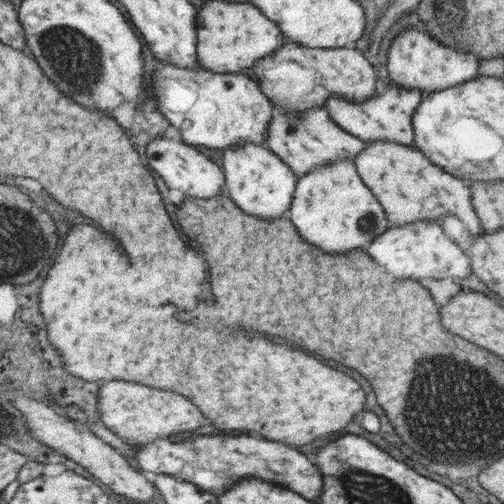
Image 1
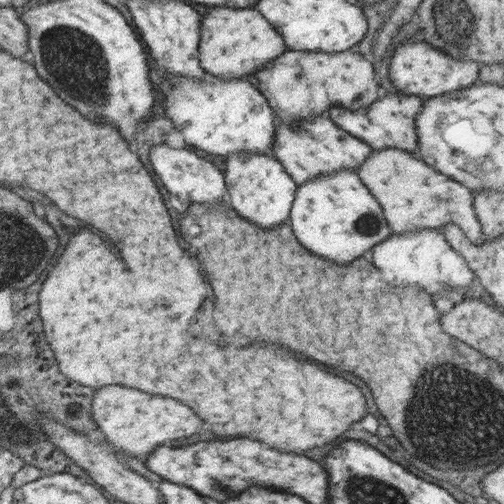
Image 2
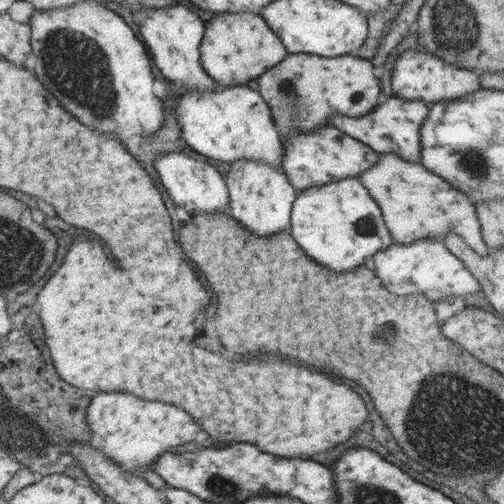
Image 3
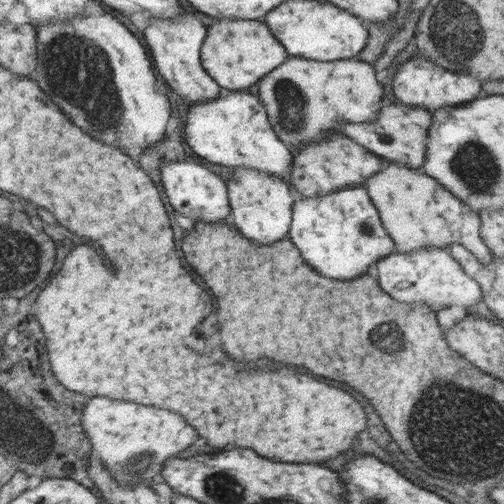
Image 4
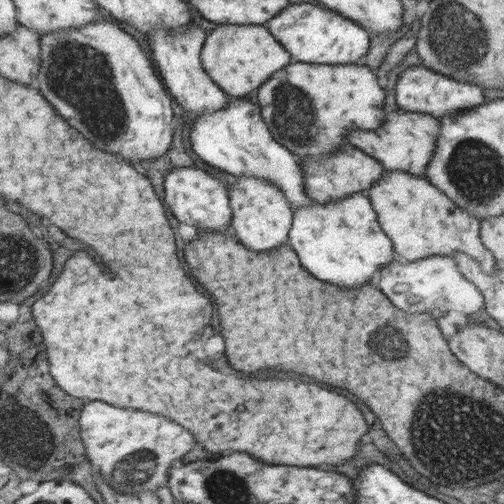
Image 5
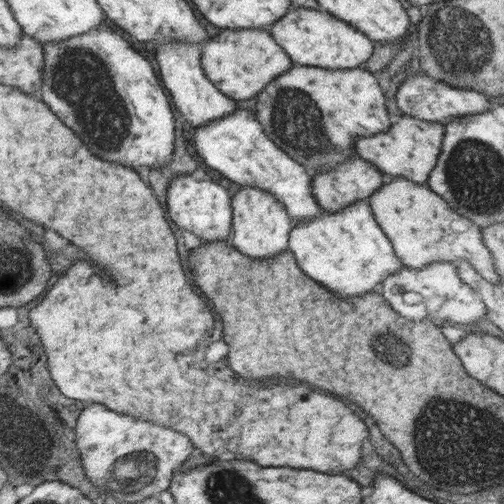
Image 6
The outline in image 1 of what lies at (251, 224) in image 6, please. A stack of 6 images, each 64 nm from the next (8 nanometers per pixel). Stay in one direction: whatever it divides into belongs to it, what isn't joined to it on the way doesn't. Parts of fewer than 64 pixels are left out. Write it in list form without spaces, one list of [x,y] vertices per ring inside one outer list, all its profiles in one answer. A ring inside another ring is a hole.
[[[245,144],[245,146],[229,146],[223,150],[223,174],[227,176],[227,198],[245,214],[259,218],[279,218],[283,212],[289,214],[295,196],[297,178],[291,168],[273,154],[267,146]]]

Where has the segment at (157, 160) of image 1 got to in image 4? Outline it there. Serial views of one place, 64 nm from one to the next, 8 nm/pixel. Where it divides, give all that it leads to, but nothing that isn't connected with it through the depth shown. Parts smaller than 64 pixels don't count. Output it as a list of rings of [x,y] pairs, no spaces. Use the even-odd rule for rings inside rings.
[[[163,162],[159,168],[159,176],[163,182],[163,192],[167,196],[167,202],[171,204],[173,210],[177,210],[181,216],[189,218],[193,224],[197,220],[201,222],[219,222],[229,214],[229,206],[227,206],[227,198],[229,194],[225,194],[225,184],[221,178],[217,178],[213,172],[209,172],[207,168],[199,166],[199,164],[191,164],[191,162]]]

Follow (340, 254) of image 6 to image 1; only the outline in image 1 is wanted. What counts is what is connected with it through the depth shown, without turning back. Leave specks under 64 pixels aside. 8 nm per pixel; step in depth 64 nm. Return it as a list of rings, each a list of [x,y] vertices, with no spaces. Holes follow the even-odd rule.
[[[351,160],[331,162],[305,172],[303,178],[297,178],[295,186],[289,220],[295,224],[295,230],[305,242],[321,248],[323,252],[343,254],[353,248],[361,248],[383,234],[389,226],[383,206],[377,202],[371,190],[363,186]]]

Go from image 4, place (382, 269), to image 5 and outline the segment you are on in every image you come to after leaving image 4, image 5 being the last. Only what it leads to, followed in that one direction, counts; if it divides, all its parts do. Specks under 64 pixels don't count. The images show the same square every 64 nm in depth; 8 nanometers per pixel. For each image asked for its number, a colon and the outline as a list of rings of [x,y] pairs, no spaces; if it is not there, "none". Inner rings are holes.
5: [[[435,254],[435,256],[421,258],[417,262],[403,262],[401,258],[395,258],[383,270],[381,270],[381,278],[379,278],[379,290],[391,300],[391,304],[395,304],[395,308],[399,308],[407,314],[429,310],[431,314],[445,316],[447,312],[453,310],[453,312],[459,312],[459,314],[465,314],[467,318],[471,318],[473,314],[477,314],[479,310],[485,308],[483,294],[477,290],[477,286],[471,280],[467,280],[459,272],[459,268],[451,256]]]

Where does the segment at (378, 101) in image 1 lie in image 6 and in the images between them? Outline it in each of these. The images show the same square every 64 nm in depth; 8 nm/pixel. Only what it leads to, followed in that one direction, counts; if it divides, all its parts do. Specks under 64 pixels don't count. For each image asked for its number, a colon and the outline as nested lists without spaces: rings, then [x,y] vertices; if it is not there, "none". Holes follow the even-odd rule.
2: [[[391,90],[381,100],[375,100],[365,110],[359,112],[347,112],[341,108],[327,110],[327,118],[331,118],[341,130],[349,132],[351,136],[367,142],[371,150],[383,150],[383,148],[399,148],[405,152],[415,154],[417,152],[417,132],[415,132],[415,116],[421,112],[423,98],[413,94],[399,94]]]
3: [[[391,96],[391,98],[385,98],[385,102],[381,102],[379,108],[375,108],[367,116],[359,116],[359,118],[331,116],[329,126],[367,144],[377,154],[393,152],[393,154],[401,156],[403,160],[421,162],[421,132],[419,132],[419,128],[425,122],[425,118],[427,118],[427,104],[423,104],[421,100],[403,100],[403,98]]]
4: [[[397,100],[393,104],[385,104],[383,110],[379,112],[375,122],[363,122],[363,124],[353,124],[353,122],[337,122],[335,130],[339,134],[345,134],[351,138],[355,144],[361,144],[367,148],[367,152],[379,156],[385,162],[395,162],[407,168],[417,168],[421,170],[425,162],[425,152],[427,152],[427,134],[433,124],[431,112],[425,108],[409,108],[399,104]]]
5: [[[389,110],[387,112],[387,122],[381,128],[375,130],[349,130],[347,142],[359,150],[363,150],[367,156],[375,158],[385,170],[403,170],[409,172],[413,178],[425,178],[423,172],[427,172],[429,162],[435,156],[437,148],[437,136],[439,136],[441,124],[433,116],[423,116],[423,114],[413,114],[405,110]]]
6: [[[399,116],[395,126],[389,128],[387,132],[379,132],[373,136],[363,136],[355,140],[355,152],[371,162],[387,180],[391,178],[401,178],[409,180],[415,186],[427,186],[427,180],[433,172],[433,168],[439,162],[441,146],[443,146],[443,136],[445,136],[445,126],[437,122],[427,122],[427,120],[417,120],[413,116]]]

